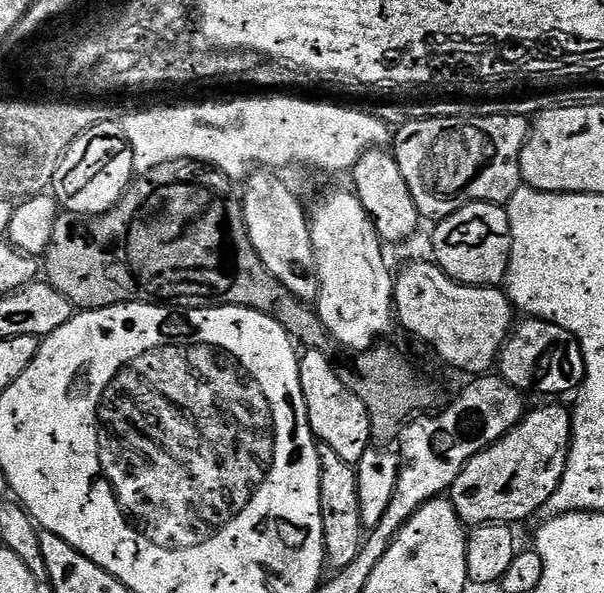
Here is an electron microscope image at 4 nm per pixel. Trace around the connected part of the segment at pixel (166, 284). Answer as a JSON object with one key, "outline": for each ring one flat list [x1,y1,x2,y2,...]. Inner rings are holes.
{"outline":[[161,169,140,174,122,197,121,204,100,217,80,217,77,213,62,212,55,223,49,248,43,254,43,273,48,284,67,295,67,299,81,311,125,305,129,301,247,307,275,319,294,342,301,344,302,341,305,349,329,353,335,342,327,327,323,327,316,308,287,291,256,254,242,206,236,200,228,201,223,194,205,185,165,185,161,189,161,175]]}

